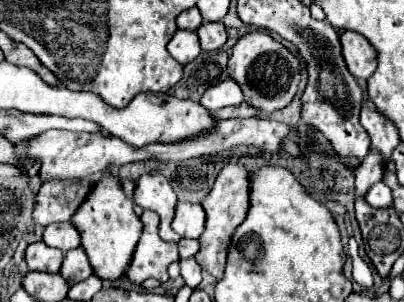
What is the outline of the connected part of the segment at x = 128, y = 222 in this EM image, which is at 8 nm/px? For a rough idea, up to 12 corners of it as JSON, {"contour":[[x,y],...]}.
{"contour":[[108,171],[72,217],[104,283],[126,273],[142,223]]}

